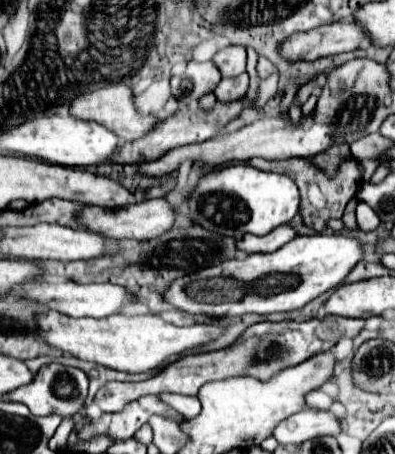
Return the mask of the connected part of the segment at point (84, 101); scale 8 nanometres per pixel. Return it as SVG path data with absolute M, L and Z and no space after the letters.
M121 83L107 85L107 87L101 87L97 91L87 91L87 93L81 93L77 97L73 97L71 103L69 103L69 113L73 117L77 117L77 119L95 121L95 123L99 123L103 127L109 127L109 131L113 131L121 141L141 139L143 135L147 135L147 131L151 131L151 127L157 125L155 117L137 113L137 109L133 107L133 93L131 93L131 89L121 85Z

